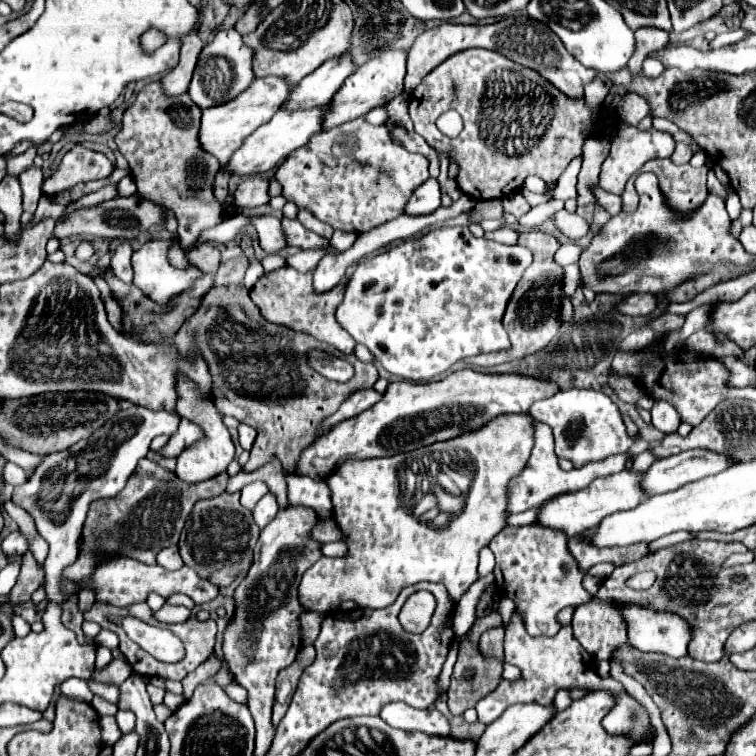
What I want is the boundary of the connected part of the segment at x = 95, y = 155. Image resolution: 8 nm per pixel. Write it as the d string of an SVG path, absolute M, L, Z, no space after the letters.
M74 145L58 165L58 171L54 171L48 179L42 183L42 193L52 197L56 193L68 191L78 183L86 181L98 181L110 177L114 171L114 165L106 159L106 155L98 151L90 151L82 145Z

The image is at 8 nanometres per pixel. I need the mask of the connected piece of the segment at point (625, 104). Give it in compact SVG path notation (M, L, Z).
M628 92L618 106L618 114L630 125L637 126L643 118L650 115L650 106L642 95Z

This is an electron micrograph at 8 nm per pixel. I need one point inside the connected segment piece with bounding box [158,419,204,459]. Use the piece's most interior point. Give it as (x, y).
(188, 433)

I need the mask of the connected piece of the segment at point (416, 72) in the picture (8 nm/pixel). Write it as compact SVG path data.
M508 17L492 25L442 23L420 33L408 51L408 73L404 81L404 91L410 95L434 67L438 67L450 55L460 53L464 49L472 49L472 47L490 49L524 67L532 67L544 79L556 85L556 89L562 89L562 93L566 93L568 97L582 97L584 85L590 83L598 75L598 71L586 69L584 65L574 61L574 57L570 57L570 53L564 49L562 41L558 41L558 37L554 37L554 33L550 33L550 29L546 29L544 23L528 19L528 17Z

